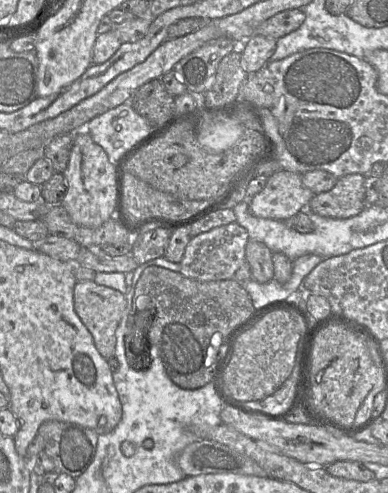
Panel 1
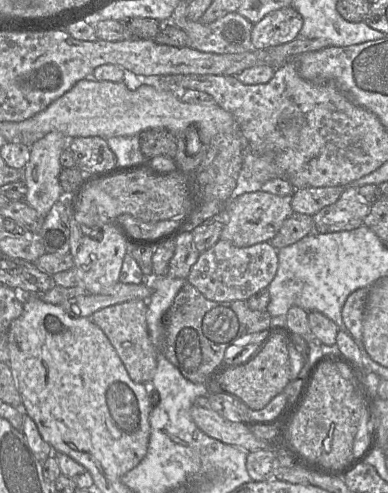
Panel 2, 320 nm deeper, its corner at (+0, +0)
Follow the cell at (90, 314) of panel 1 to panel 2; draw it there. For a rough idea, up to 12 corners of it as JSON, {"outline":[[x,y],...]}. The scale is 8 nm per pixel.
{"outline":[[146,301],[102,308],[90,316],[131,380],[151,386],[157,351]]}

